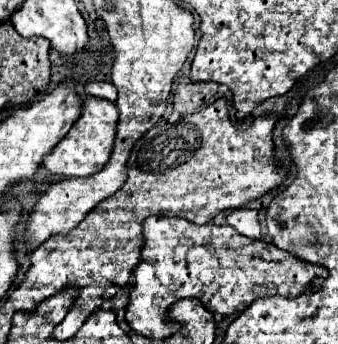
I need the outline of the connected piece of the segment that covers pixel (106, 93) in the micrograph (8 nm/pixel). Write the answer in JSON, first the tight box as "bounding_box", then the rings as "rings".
{"bounding_box":[84,82,116,102],"rings":[[[86,82],[84,90],[86,94],[96,96],[96,98],[106,98],[110,102],[116,100],[116,88],[110,82]]]}

